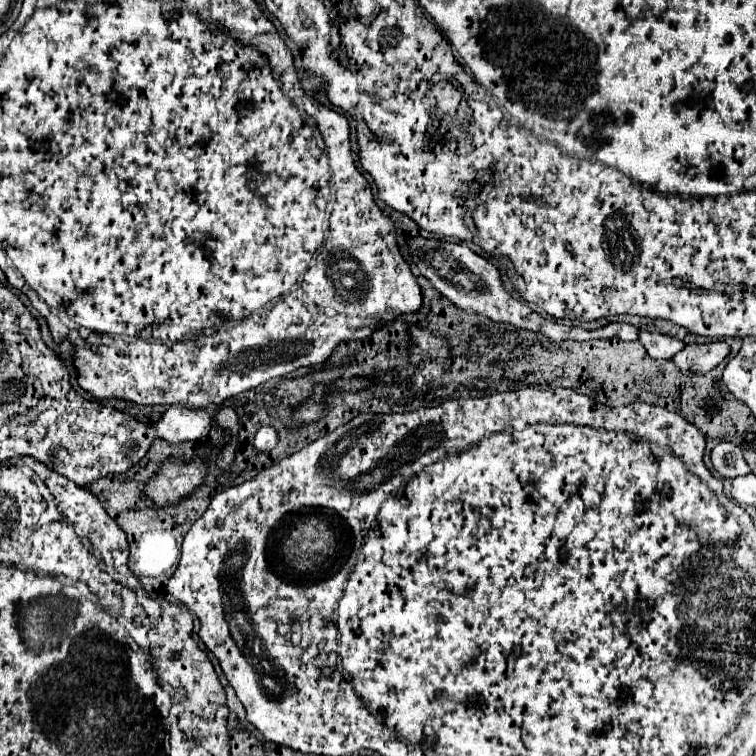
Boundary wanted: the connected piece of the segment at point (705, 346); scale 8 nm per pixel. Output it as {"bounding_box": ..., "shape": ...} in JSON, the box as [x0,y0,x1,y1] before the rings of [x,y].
{"bounding_box":[673,341,731,373],"shape":[[[723,341],[693,343],[693,345],[687,345],[683,351],[679,351],[673,357],[673,363],[683,371],[707,373],[713,367],[717,367],[729,355],[729,351],[731,351],[729,345]]]}

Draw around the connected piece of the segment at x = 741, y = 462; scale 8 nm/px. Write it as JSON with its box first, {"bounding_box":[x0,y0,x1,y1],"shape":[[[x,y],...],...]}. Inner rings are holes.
{"bounding_box":[711,443,751,477],"shape":[[[719,443],[713,453],[711,453],[711,461],[715,471],[721,477],[739,477],[739,475],[747,475],[751,473],[747,461],[743,459],[741,449],[735,443]]]}

